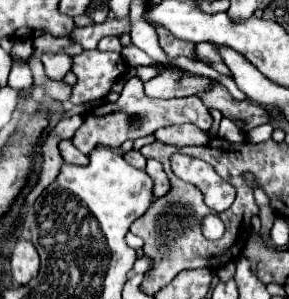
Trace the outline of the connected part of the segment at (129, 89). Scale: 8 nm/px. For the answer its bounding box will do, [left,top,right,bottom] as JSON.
[73,76,213,154]

